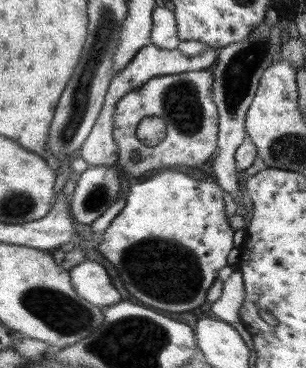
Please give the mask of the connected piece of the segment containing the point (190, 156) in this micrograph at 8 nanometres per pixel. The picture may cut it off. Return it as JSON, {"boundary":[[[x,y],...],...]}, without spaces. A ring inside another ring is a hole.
{"boundary":[[[207,70],[187,71],[174,75],[156,76],[149,79],[141,88],[126,93],[117,102],[113,117],[113,138],[118,146],[118,159],[115,167],[128,176],[138,178],[146,171],[174,170],[177,165],[186,165],[189,169],[200,168],[208,163],[217,150],[217,133],[219,132],[219,113],[213,100],[212,73]],[[144,117],[160,117],[167,127],[166,137],[157,146],[147,146],[138,141],[136,128]]]}

